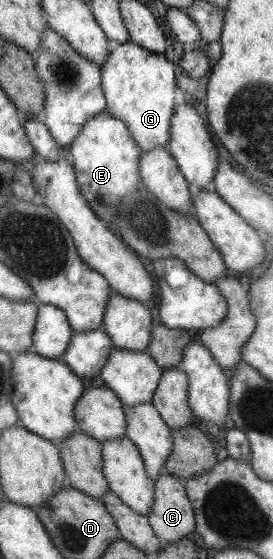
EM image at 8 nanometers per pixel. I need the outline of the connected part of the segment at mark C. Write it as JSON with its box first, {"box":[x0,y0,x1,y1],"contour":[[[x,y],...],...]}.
{"box":[147,472,195,543],"contour":[[[162,472],[154,483],[155,497],[147,520],[158,539],[172,543],[195,531],[194,508],[180,481]]]}

